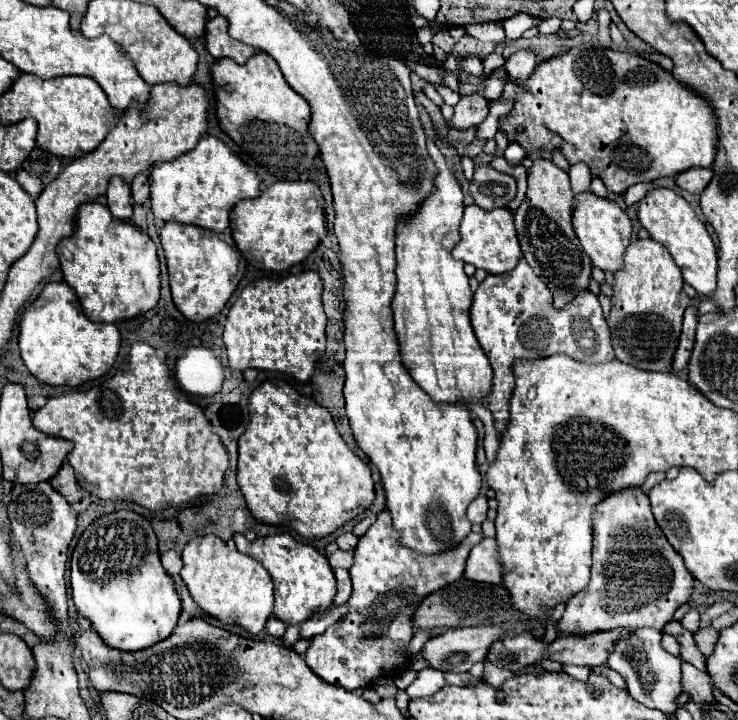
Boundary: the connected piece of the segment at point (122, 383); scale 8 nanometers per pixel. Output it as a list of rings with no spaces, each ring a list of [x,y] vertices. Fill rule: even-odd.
[[[132,344],[126,368],[116,372],[106,382],[106,387],[102,383],[86,392],[68,392],[50,398],[46,406],[34,412],[32,422],[36,430],[74,442],[68,462],[76,472],[76,480],[84,490],[102,500],[126,498],[148,510],[158,511],[168,506],[180,506],[196,496],[214,494],[222,488],[224,472],[228,468],[228,452],[212,432],[212,424],[202,408],[190,402],[178,388],[165,358],[164,351],[154,350],[150,344]]]

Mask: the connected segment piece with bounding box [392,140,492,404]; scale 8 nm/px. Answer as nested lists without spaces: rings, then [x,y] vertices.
[[[434,140],[428,152],[438,168],[436,190],[424,200],[420,210],[400,222],[396,230],[398,288],[392,300],[394,328],[406,368],[434,402],[484,402],[484,394],[490,392],[492,368],[470,324],[472,290],[464,274],[464,262],[454,260],[450,250],[442,246],[442,240],[460,240],[458,226],[464,210],[462,190]]]

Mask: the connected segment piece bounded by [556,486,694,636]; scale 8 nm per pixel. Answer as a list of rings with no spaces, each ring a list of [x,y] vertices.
[[[638,486],[612,492],[610,496],[606,496],[596,504],[592,516],[592,530],[594,530],[592,578],[582,592],[578,592],[572,600],[568,600],[564,616],[556,624],[560,636],[604,632],[620,626],[632,626],[632,628],[652,626],[662,630],[664,624],[672,620],[676,608],[690,600],[694,588],[694,576],[688,572],[682,558],[674,552],[670,542],[662,534],[660,526],[656,524],[654,514],[650,510],[648,494],[644,494]]]

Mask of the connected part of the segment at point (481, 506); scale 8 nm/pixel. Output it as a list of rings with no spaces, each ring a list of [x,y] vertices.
[[[478,496],[470,506],[468,506],[468,520],[472,524],[482,524],[486,520],[486,512],[488,512],[488,504],[486,504],[486,496]]]

